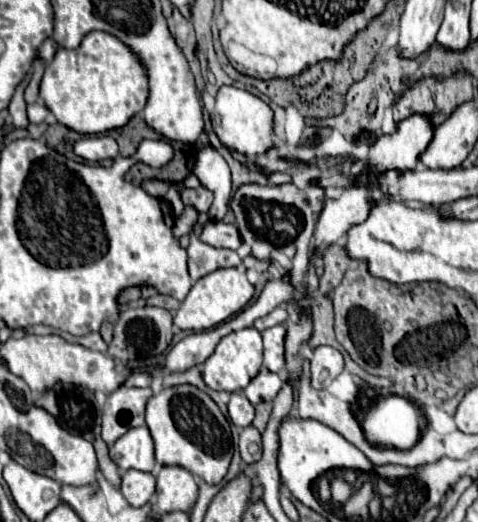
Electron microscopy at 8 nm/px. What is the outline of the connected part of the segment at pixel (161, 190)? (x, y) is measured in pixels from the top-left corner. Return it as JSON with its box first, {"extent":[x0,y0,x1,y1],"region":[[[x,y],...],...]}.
{"extent":[142,179,170,197],"region":[[[150,179],[150,181],[144,181],[144,183],[142,183],[142,187],[144,187],[150,195],[154,195],[154,197],[164,197],[164,195],[166,195],[166,191],[168,191],[168,187],[170,187],[170,183]]]}

